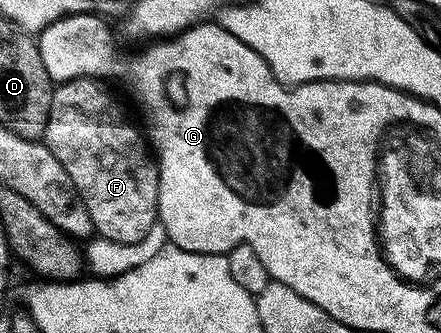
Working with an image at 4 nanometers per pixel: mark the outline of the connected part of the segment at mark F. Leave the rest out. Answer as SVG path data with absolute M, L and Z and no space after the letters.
M91 78L72 79L66 83L56 84L51 97L51 113L47 117L47 129L43 141L51 149L51 153L55 153L59 165L67 169L67 177L75 181L75 189L83 197L87 213L91 213L94 232L100 238L110 239L116 243L134 243L143 241L151 225L158 222L158 164L151 154L150 144L142 128L140 126L137 128L135 124L125 120L116 97L105 87L108 86L102 80Z

